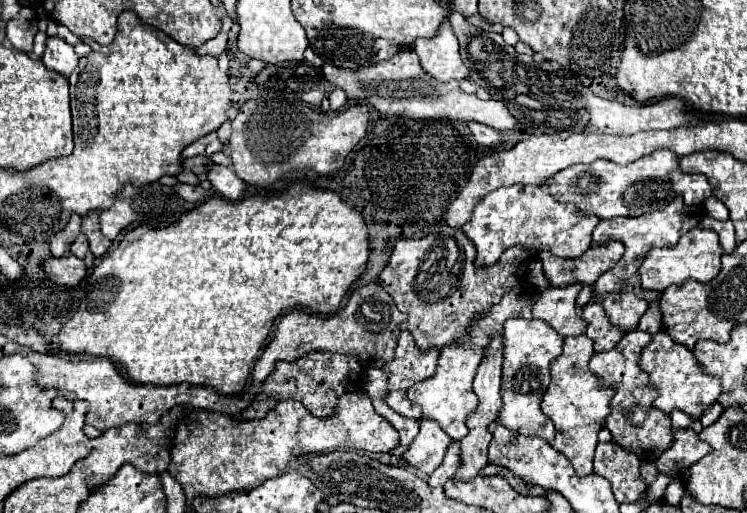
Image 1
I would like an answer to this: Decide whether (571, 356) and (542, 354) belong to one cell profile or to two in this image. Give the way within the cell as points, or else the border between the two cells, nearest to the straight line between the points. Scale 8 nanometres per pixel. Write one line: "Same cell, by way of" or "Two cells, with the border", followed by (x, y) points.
Two cells, with the border (556, 435), (554, 424), (542, 413), (541, 404), (552, 380), (551, 364), (562, 354), (565, 338)

